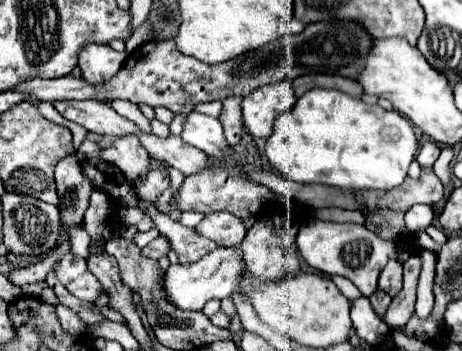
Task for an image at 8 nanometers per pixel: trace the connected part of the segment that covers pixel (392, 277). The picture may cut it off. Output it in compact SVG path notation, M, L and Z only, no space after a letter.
M387 263L387 267L379 275L379 289L395 297L403 287L403 269L401 263Z

